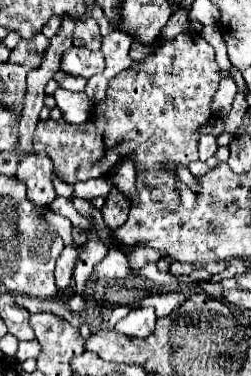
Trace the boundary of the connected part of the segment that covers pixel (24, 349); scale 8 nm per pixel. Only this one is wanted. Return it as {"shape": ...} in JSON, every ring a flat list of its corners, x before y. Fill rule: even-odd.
{"shape":[[37,340,31,342,19,342,19,350,17,350,17,360,29,360,29,358,37,358,41,352,41,344,37,344]]}

